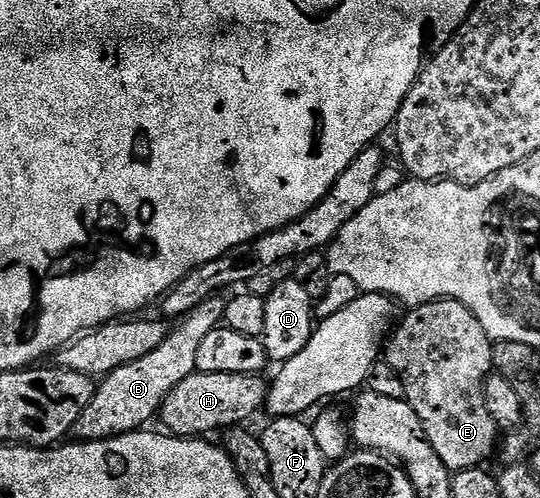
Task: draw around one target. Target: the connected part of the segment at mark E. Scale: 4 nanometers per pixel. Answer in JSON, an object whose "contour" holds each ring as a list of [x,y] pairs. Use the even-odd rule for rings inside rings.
{"contour":[[[439,298],[413,307],[406,319],[393,327],[384,346],[384,360],[399,374],[404,384],[406,403],[414,409],[424,424],[426,439],[436,448],[436,456],[452,472],[472,470],[495,457],[500,446],[500,431],[496,420],[484,404],[486,377],[494,370],[495,343],[484,332],[480,320],[462,302],[454,298]]]}

